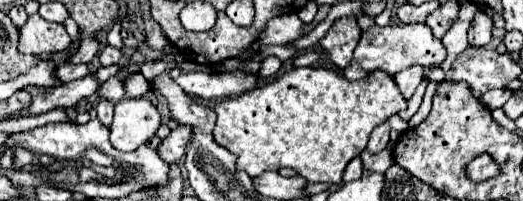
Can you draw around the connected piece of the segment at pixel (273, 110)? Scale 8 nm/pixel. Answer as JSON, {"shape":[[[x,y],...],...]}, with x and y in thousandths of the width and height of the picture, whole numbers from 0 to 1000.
{"shape":[[[562,338],[558,358],[551,358],[551,368],[535,378],[532,398],[524,398],[520,418],[505,418],[505,428],[497,428],[493,448],[486,448],[486,458],[478,458],[478,468],[470,468],[470,478],[432,488],[432,498],[417,507],[413,537],[409,537],[413,567],[417,567],[417,597],[413,597],[413,627],[409,627],[409,697],[413,697],[421,726],[436,736],[444,766],[451,766],[451,776],[455,776],[455,796],[451,796],[455,846],[474,856],[474,876],[482,876],[482,886],[486,886],[486,876],[497,876],[497,856],[516,856],[516,846],[532,856],[535,836],[558,836],[558,846],[566,846],[574,876],[581,876],[589,905],[642,905],[642,915],[646,915],[646,905],[654,896],[654,866],[658,866],[658,836],[665,826],[665,806],[696,756],[696,736],[700,736],[700,716],[704,716],[704,677],[711,667],[711,647],[715,647],[723,617],[738,607],[746,577],[753,577],[753,567],[761,567],[765,547],[772,547],[772,537],[776,537],[776,498],[772,498],[772,478],[761,458],[761,428],[753,418],[753,388],[750,388],[746,368],[738,368],[738,358],[730,358],[730,348],[707,358],[707,368],[704,368],[700,388],[692,388],[692,398],[665,398],[665,388],[658,388],[654,368],[646,368],[646,358],[639,358],[639,348],[627,348],[627,338]]]}

